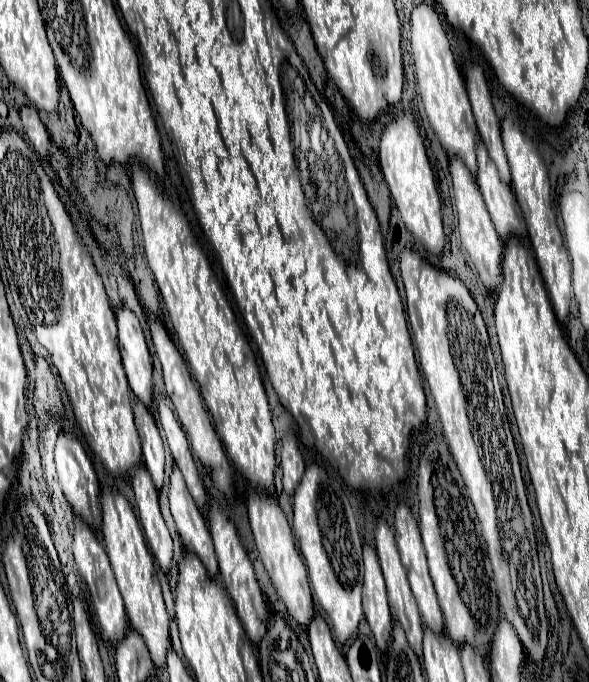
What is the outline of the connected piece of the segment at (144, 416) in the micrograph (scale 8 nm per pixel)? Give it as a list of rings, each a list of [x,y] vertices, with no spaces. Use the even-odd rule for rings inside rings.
[[[134,400],[134,418],[136,418],[136,428],[138,428],[138,434],[142,440],[144,466],[150,472],[154,486],[160,490],[164,484],[164,444],[162,444],[162,438],[158,434],[154,416],[138,400]]]

